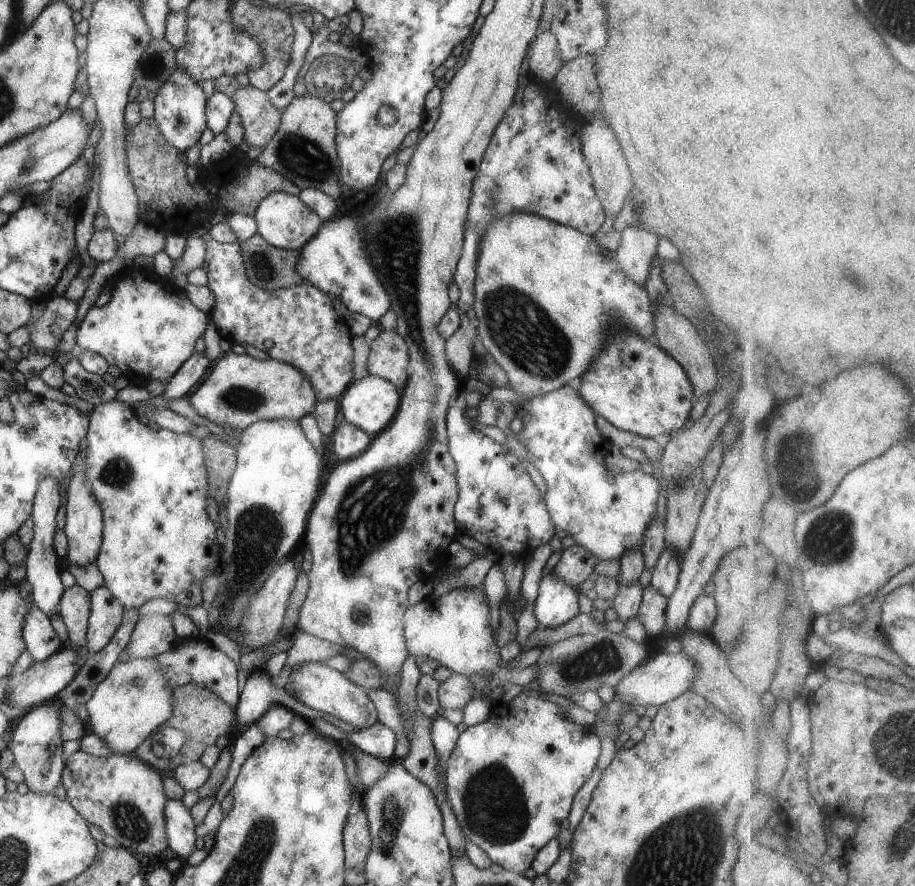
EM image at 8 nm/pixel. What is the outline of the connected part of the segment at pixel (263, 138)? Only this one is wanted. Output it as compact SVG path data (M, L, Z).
M252 85L238 87L231 96L244 125L244 138L255 147L264 148L278 128L282 110L271 104L268 93Z

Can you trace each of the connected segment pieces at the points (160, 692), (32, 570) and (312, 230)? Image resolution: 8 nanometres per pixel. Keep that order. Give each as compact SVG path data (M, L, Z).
M156 657L118 661L96 686L85 704L90 720L88 732L101 736L118 755L132 754L147 736L161 727L173 713L173 688Z
M44 477L39 484L31 519L33 520L33 539L27 549L27 557L25 560L25 580L32 585L32 594L30 595L33 604L40 610L43 610L49 617L57 612L57 608L65 591L60 579L61 570L60 562L62 559L57 555L54 548L54 535L56 532L56 512L62 506L62 496L60 496L60 483L52 477Z
M283 192L269 194L260 202L253 217L257 222L257 233L268 244L293 251L299 251L318 232L323 223L323 220L297 196Z

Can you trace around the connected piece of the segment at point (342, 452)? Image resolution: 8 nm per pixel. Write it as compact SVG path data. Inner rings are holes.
M342 421L332 433L332 448L342 462L362 454L372 439L373 437L361 428L355 427L351 422Z

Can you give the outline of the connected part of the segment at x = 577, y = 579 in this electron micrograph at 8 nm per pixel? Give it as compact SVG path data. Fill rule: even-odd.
M573 545L563 550L562 556L554 568L554 574L564 582L579 590L579 586L595 572L598 560L584 547Z

